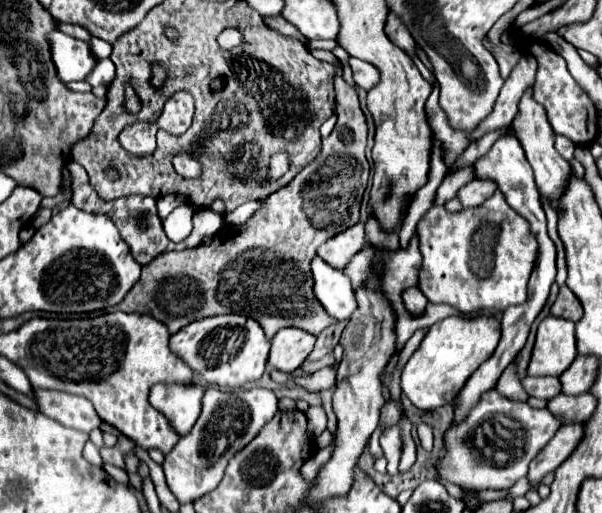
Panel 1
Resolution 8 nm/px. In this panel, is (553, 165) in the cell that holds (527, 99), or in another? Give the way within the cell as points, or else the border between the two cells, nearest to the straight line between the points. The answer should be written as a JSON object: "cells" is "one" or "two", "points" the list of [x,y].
{"cells":"one","points":[[535,141]]}

